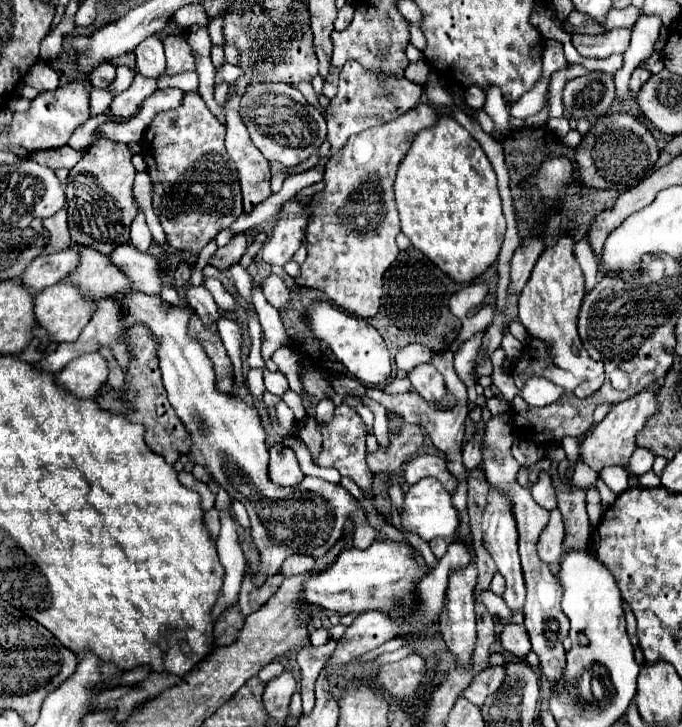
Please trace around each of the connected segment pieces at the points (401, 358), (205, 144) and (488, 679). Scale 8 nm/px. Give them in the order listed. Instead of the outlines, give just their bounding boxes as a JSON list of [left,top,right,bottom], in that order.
[[396,344,432,372],[140,92,242,256],[464,666,504,706]]

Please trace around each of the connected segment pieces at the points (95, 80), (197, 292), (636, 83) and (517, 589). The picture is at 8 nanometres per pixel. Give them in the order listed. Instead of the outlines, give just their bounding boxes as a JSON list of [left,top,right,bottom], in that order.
[[90,62,116,88],[174,284,218,324],[630,64,652,94],[482,490,526,612]]

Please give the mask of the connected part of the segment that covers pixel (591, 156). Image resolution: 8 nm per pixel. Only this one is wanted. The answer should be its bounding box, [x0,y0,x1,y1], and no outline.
[576,112,658,190]

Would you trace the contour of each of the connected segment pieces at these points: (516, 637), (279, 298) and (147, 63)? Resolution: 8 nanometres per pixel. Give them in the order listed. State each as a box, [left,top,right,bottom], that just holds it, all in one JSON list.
[[500,624,532,658],[262,274,290,310],[136,36,166,78]]

